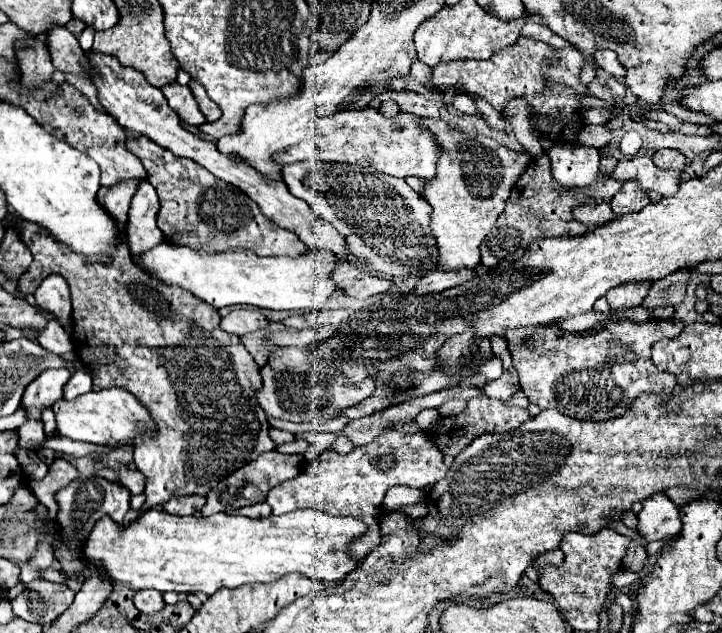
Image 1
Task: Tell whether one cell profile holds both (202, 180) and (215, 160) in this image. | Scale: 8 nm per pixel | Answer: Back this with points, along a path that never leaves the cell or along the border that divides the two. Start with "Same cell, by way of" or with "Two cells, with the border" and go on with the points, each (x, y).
Two cells, with the border (173, 153), (178, 157), (192, 159), (192, 161), (199, 163), (210, 171), (214, 177), (243, 191)

